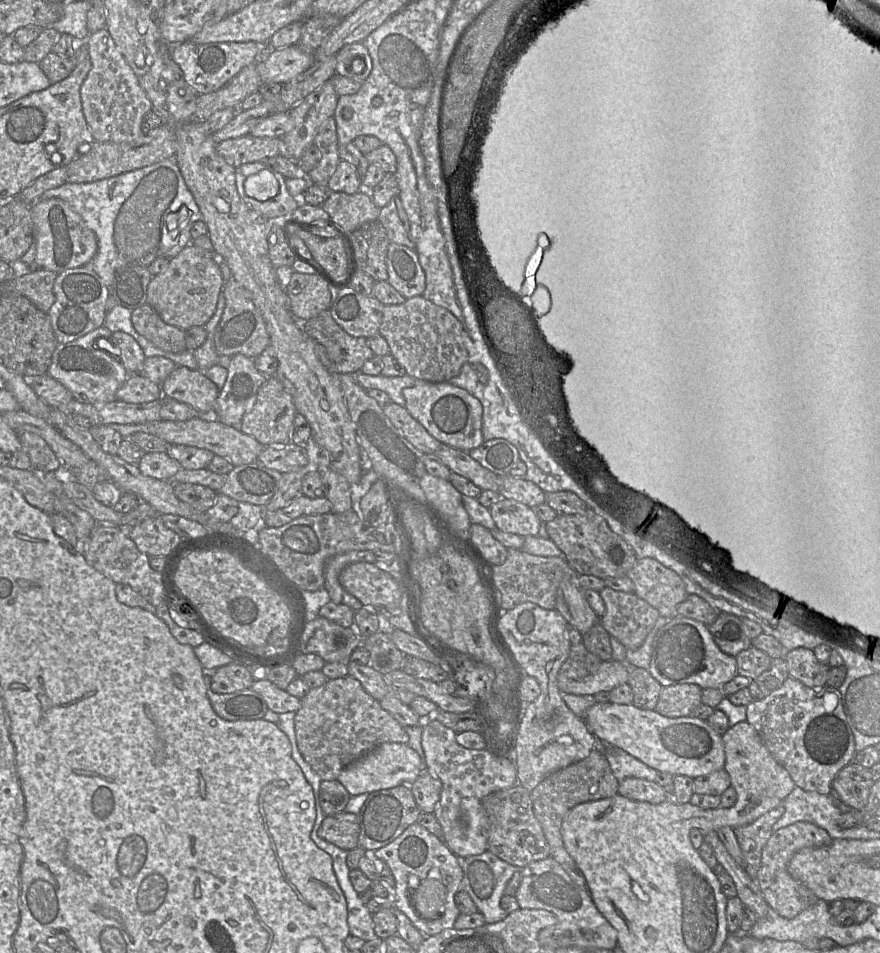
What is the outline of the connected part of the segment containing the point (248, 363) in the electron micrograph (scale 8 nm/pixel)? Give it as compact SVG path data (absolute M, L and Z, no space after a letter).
M242 354L220 356L218 364L227 369L228 375L212 416L226 425L238 427L268 377L258 371L253 358Z

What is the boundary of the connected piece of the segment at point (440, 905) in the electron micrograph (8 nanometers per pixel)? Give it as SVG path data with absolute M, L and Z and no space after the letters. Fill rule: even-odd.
M435 880L424 882L413 888L415 888L412 891L412 898L415 902L414 912L418 917L421 920L436 918L437 915L442 917L446 898L446 888L443 883Z

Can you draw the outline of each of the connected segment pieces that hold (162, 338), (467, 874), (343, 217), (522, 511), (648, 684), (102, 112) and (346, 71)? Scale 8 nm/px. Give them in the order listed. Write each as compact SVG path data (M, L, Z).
M149 304L133 309L131 320L136 331L158 348L173 353L188 350L186 331L165 323Z
M490 851L459 858L463 870L462 889L474 901L486 923L496 923L508 914L501 907L508 881L521 869L495 856Z
M361 190L353 194L332 191L321 207L329 214L332 222L349 233L377 221L381 209L374 204L367 190Z
M502 498L489 510L498 530L523 537L538 536L541 521L533 508L513 499Z
M629 667L628 682L634 693L636 707L655 710L663 686L648 672L638 667Z
M107 28L90 33L86 40L91 69L81 85L80 96L83 113L95 141L129 143L144 135L141 128L143 116L153 109L151 100L141 87L133 69L117 48Z
M362 41L347 44L336 53L336 74L363 83L372 71L372 58Z

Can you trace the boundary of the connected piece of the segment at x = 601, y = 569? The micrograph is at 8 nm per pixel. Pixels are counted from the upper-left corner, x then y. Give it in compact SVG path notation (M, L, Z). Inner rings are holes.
M589 509L581 514L559 515L555 520L546 522L546 531L578 575L601 579L624 577L638 560L633 548L613 532L603 518Z

